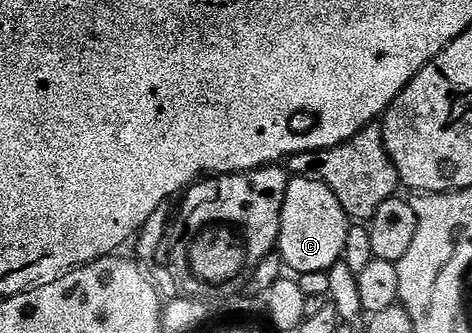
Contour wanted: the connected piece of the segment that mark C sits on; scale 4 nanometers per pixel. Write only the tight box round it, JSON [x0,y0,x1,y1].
[278,175,350,273]

